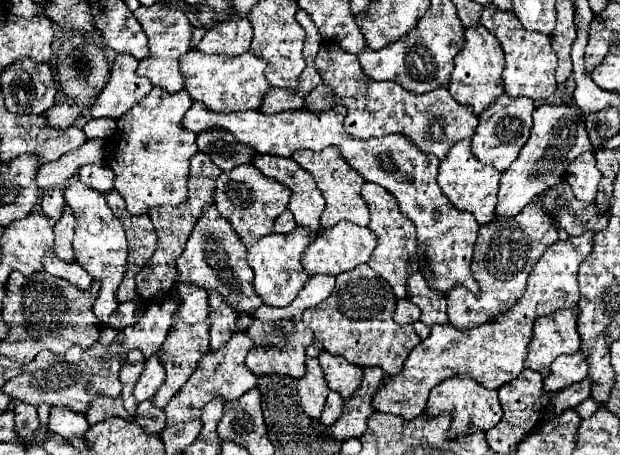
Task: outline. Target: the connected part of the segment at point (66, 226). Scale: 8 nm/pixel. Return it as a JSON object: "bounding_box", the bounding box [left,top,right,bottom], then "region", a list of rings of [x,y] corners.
{"bounding_box":[53,205,75,261],"region":[[[67,205],[63,209],[63,215],[59,219],[59,223],[55,221],[53,225],[53,233],[55,233],[55,253],[65,259],[65,261],[75,261],[73,257],[73,247],[71,247],[71,239],[73,239],[73,227],[75,227],[75,217],[71,207]]]}

